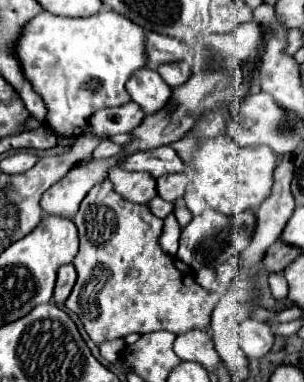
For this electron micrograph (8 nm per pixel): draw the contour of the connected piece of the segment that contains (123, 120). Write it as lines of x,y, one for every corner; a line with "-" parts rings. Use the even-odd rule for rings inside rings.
129,101
119,107
105,107
95,111
95,115
91,117
91,125
97,135
113,137
119,133
131,133
135,127
141,125
143,117
143,109
137,103

